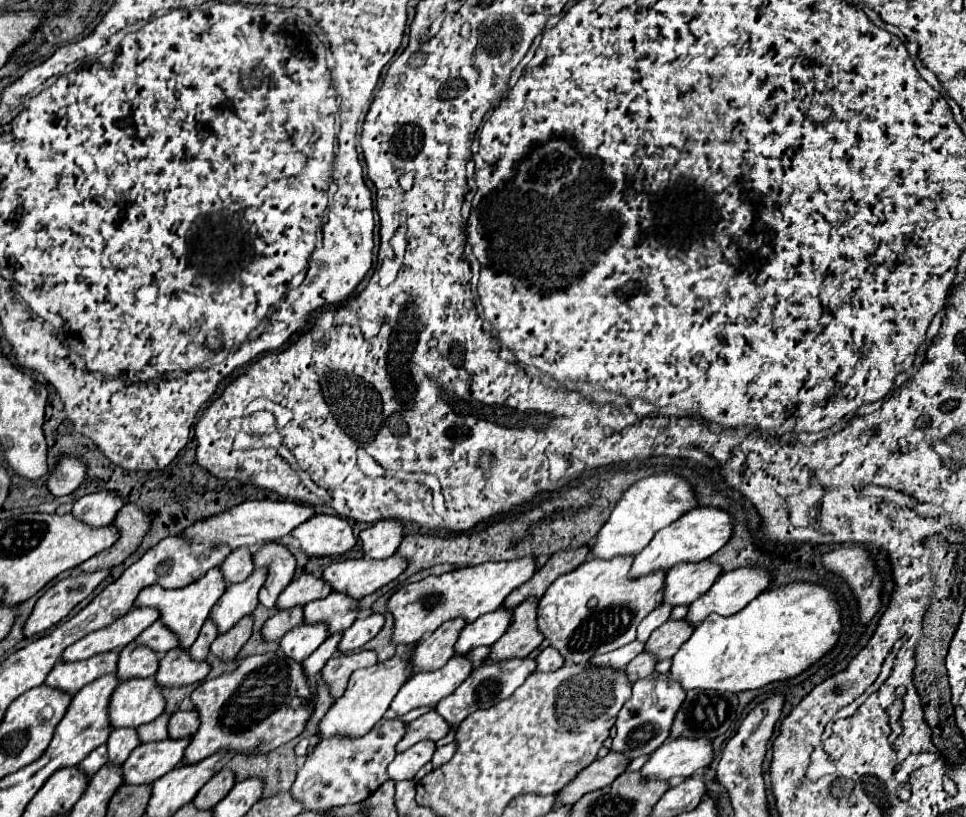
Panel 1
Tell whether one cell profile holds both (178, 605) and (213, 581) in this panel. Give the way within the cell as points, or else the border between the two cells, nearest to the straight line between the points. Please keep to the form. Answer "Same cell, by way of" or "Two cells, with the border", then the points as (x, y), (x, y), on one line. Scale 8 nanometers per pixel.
Same cell, by way of (188, 602)

